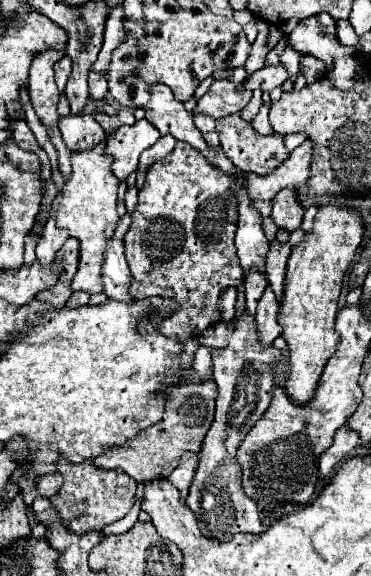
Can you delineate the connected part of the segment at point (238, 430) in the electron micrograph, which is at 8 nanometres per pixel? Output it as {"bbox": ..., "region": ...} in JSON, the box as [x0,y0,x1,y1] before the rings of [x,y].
{"bbox":[185,313,281,543],"region":[[[247,313],[241,319],[229,323],[217,323],[199,335],[199,343],[219,349],[213,351],[213,379],[219,387],[215,421],[201,445],[201,461],[185,499],[193,511],[201,533],[217,543],[227,543],[237,533],[259,535],[261,517],[257,505],[241,489],[241,467],[235,459],[235,451],[253,423],[263,415],[271,401],[271,387],[275,383],[275,371],[281,361],[281,351],[275,347],[261,347],[257,341],[255,319]]]}

